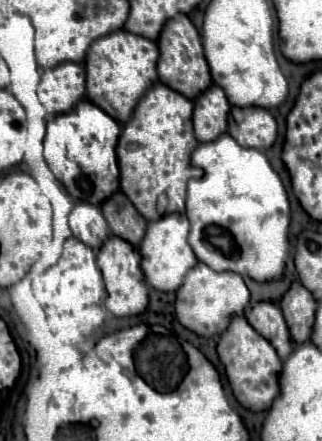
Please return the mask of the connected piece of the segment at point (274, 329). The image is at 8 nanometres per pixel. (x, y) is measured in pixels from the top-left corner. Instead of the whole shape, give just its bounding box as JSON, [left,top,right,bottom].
[246,302,294,360]

